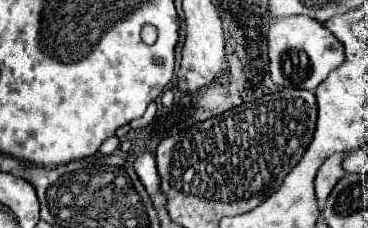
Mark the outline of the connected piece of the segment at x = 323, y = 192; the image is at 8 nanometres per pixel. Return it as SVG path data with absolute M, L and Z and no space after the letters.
M344 154L330 156L330 160L326 160L326 162L320 166L318 174L316 174L314 190L316 190L316 198L318 198L320 210L326 206L326 198L330 196L334 184L336 184L336 182L342 178L342 174L344 174L344 172L342 172L342 166L340 166L342 156L344 156Z

